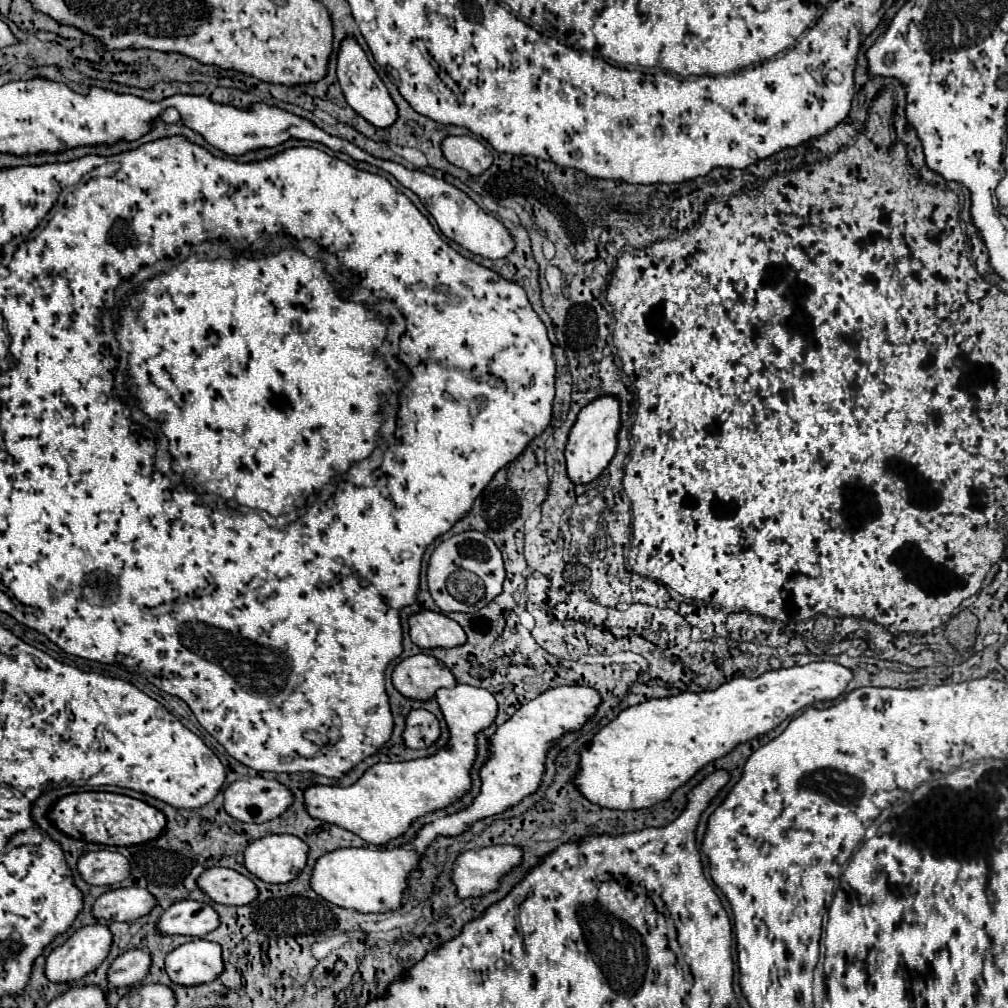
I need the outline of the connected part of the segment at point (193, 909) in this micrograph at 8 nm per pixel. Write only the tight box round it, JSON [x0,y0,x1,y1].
[157,900,217,938]

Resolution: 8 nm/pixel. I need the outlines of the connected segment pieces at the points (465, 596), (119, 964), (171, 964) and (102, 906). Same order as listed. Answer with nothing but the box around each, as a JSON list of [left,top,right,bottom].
[[427,530,505,612],[107,950,151,986],[165,940,223,986],[93,888,155,922]]

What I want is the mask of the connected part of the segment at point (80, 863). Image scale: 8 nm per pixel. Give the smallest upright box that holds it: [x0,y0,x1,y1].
[77,850,129,886]

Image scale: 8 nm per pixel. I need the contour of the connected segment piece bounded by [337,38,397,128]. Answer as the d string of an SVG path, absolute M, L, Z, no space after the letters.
M347 38L341 44L339 58L337 58L337 80L341 84L341 90L343 90L343 96L345 96L347 104L359 116L363 116L375 128L389 128L389 126L395 124L395 120L397 120L397 106L395 106L393 98L389 96L387 86L383 84L383 80L379 78L375 68L369 64L365 52L361 50L361 46L353 38Z

